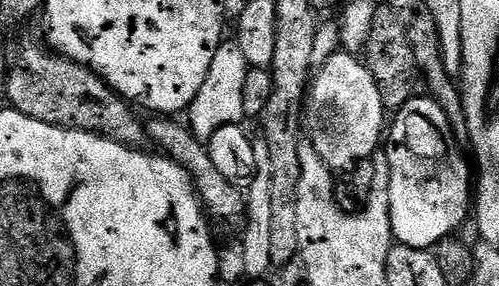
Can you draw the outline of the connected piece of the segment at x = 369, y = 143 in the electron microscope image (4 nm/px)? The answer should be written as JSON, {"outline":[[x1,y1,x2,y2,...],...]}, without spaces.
{"outline":[[333,53,313,74,304,106,304,133,309,144,332,170,353,170,360,161,370,159,384,141,388,110,382,106,380,91,369,69,355,54]]}

